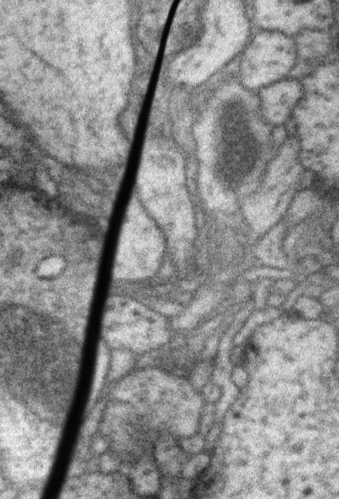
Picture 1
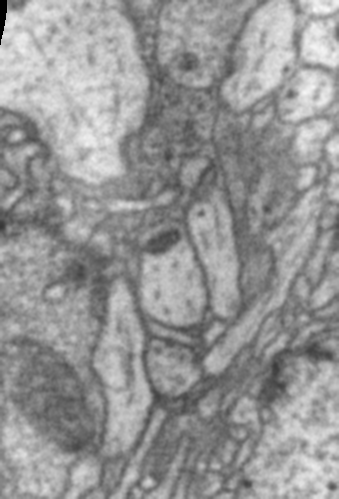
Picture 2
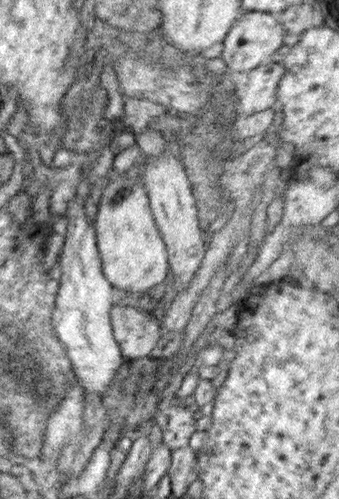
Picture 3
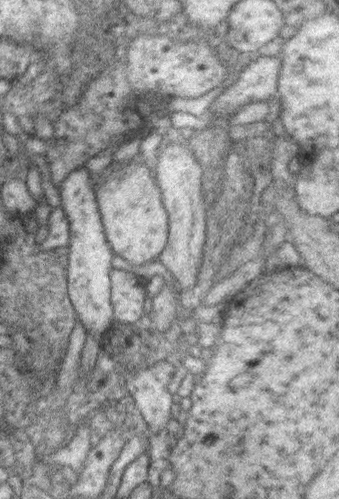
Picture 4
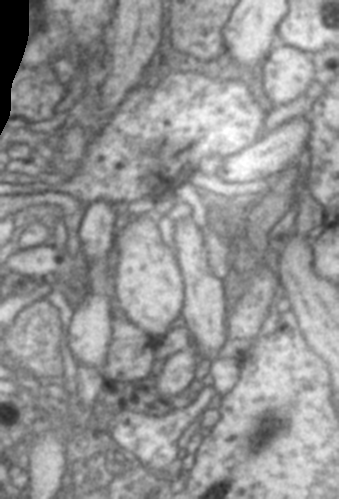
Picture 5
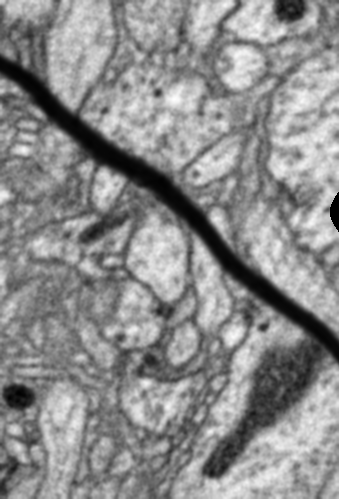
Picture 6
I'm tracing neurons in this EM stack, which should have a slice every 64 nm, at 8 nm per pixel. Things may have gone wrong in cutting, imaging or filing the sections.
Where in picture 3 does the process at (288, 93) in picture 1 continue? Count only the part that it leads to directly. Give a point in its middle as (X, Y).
(259, 94)

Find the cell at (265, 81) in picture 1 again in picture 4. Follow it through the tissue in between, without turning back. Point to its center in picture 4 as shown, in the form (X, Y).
(255, 22)

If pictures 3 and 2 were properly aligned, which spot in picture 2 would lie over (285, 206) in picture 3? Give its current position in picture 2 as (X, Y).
(319, 270)

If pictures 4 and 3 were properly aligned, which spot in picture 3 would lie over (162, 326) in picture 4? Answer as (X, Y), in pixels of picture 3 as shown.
(175, 346)

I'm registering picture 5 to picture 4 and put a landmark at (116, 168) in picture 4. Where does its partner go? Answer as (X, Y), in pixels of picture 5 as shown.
(133, 215)

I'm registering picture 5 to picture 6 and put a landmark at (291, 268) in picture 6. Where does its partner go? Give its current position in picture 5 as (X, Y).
(310, 284)

